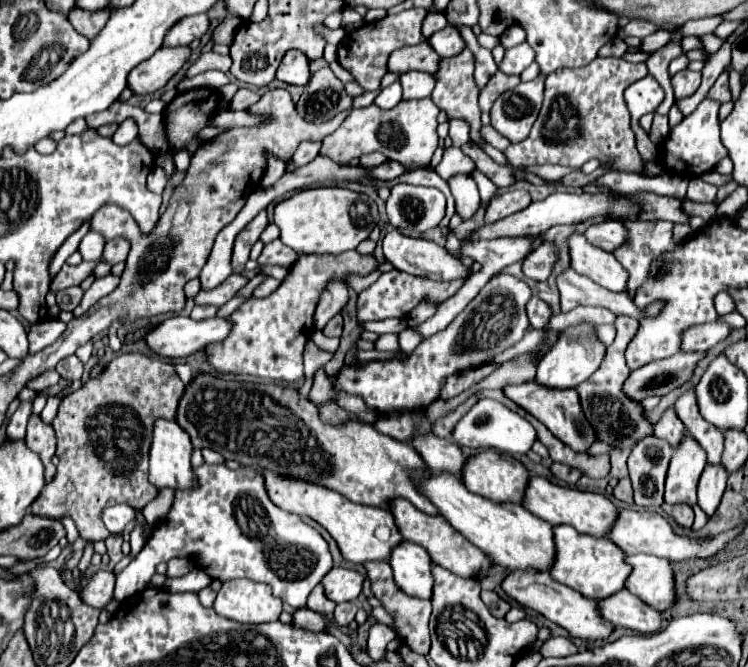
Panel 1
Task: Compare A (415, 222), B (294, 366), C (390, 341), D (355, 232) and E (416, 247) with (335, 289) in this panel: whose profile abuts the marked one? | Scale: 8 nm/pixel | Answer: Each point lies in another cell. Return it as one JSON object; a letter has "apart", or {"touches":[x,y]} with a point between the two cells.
{"A":"apart","B":{"touches":[319,297]},"C":"apart","D":"apart","E":"apart"}

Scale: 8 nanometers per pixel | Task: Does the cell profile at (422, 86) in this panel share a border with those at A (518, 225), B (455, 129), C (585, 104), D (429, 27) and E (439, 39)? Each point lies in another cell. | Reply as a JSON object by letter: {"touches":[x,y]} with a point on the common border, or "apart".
{"A":"apart","B":"apart","C":"apart","D":"apart","E":"apart"}

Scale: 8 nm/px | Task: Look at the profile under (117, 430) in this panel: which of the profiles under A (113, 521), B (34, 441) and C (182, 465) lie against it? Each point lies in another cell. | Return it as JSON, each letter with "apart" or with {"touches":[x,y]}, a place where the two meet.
{"A":{"touches":[113,505]},"B":{"touches":[55,438]},"C":{"touches":[149,450]}}

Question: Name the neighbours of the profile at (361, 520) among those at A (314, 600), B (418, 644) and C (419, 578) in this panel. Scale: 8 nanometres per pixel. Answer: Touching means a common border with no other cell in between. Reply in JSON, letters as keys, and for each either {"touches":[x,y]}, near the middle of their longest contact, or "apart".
{"A":"apart","B":{"touches":[375,560]},"C":{"touches":[393,549]}}

